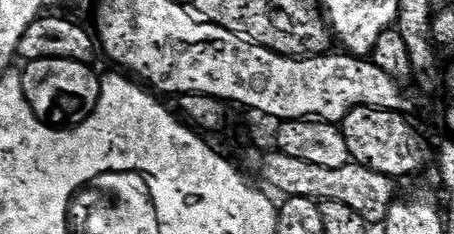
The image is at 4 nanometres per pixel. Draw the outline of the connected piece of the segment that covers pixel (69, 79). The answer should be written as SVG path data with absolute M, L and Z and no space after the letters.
M45 58L26 62L24 68L26 70L21 71L24 96L32 112L47 126L69 128L92 116L102 91L102 79L97 73L94 75L93 65L63 58Z

